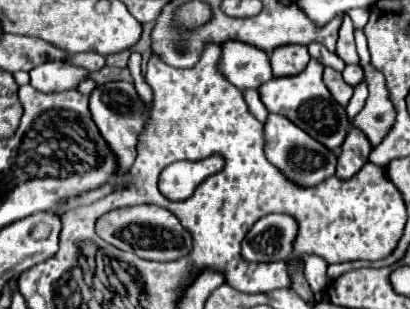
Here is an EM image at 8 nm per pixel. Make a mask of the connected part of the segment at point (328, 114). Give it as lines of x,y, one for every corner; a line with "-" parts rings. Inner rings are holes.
314,59
298,75
292,75
292,77
272,77
270,81
262,83
258,93
260,93
260,99
262,99
262,103
266,105
266,109
270,113
286,115
294,125
304,129
310,137
318,139
330,151
336,151
344,143
344,137
350,131
350,121
348,121
344,109
334,103
330,91
326,89
326,85
322,81
320,63
314,61

